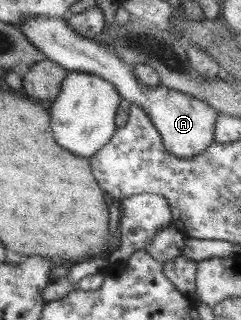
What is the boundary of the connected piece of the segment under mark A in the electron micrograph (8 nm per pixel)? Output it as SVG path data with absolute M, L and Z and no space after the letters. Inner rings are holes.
M43 16L22 18L19 30L46 59L61 68L67 71L86 72L110 82L121 99L127 101L130 106L135 105L143 110L160 135L165 150L175 158L189 160L201 154L213 142L213 125L218 113L214 112L210 105L161 84L145 86L134 75L132 64L126 63L108 48L102 47L97 40L83 38L71 30L65 18Z

